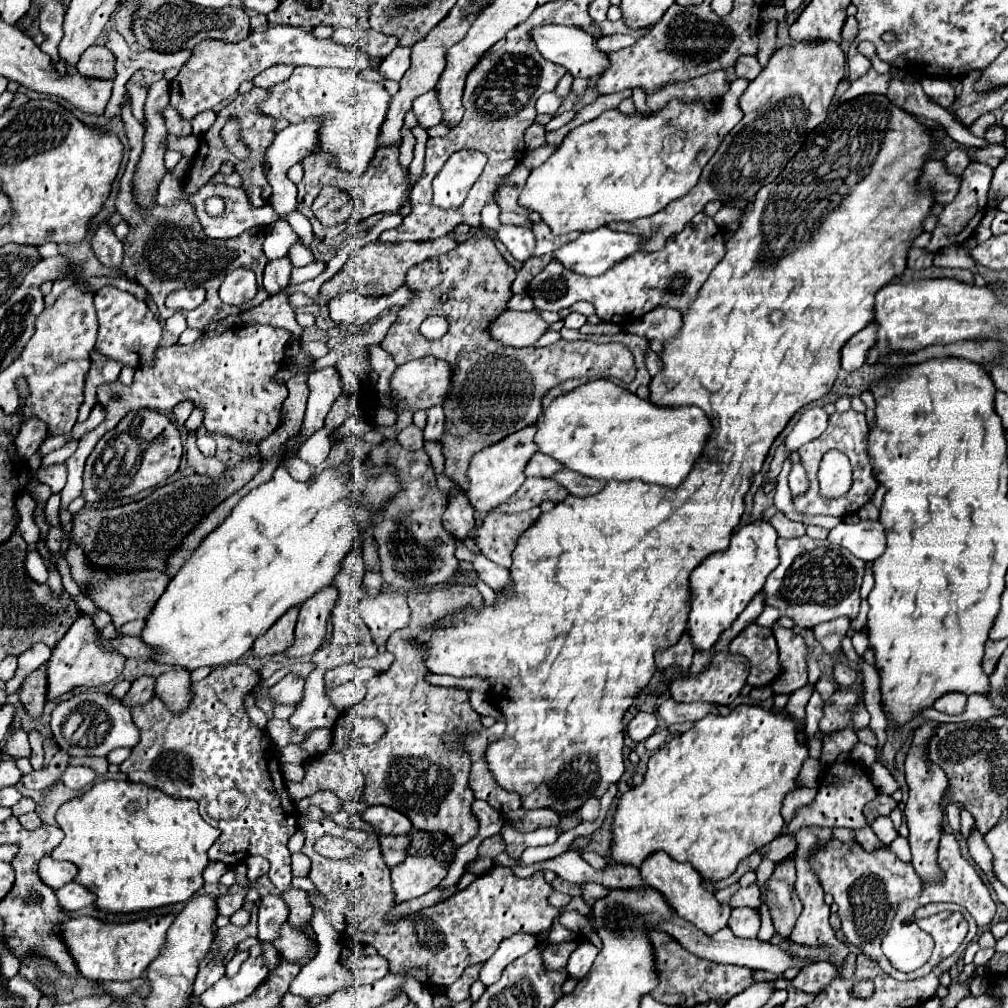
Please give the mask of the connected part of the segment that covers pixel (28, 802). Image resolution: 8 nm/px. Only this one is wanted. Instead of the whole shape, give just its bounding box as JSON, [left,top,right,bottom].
[11,797,35,817]

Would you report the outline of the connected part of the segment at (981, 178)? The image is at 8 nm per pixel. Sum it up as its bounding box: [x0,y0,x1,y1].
[925,161,993,253]

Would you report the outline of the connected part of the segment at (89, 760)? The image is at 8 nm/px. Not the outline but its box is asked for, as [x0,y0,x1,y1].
[69,757,107,775]

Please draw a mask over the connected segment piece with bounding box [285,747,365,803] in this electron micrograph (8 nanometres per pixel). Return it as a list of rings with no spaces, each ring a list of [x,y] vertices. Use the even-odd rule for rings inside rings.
[[[329,747],[319,759],[313,759],[313,769],[305,769],[305,779],[299,783],[285,781],[291,799],[301,799],[317,793],[319,789],[333,791],[341,801],[353,803],[365,789],[365,779],[359,771],[349,771],[343,755]]]

